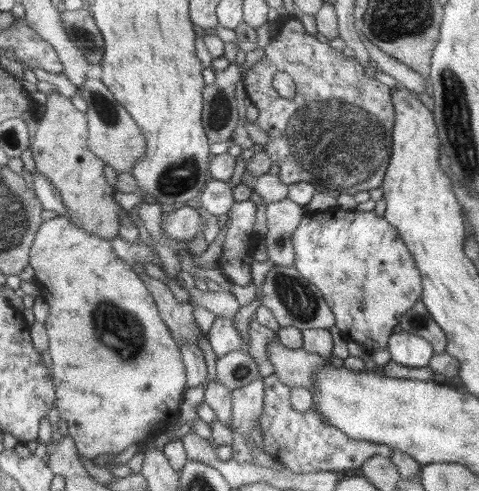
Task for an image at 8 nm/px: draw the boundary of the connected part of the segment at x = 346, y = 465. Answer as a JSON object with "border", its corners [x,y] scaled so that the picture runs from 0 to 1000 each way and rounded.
{"border":[[[574,764],[547,770],[551,780],[551,827],[539,853],[537,874],[549,886],[549,921],[572,939],[587,943],[593,957],[620,967],[662,959],[716,963],[758,949],[770,931],[795,927],[816,935],[816,914],[808,906],[781,900],[731,896],[710,874],[681,862],[658,833],[628,841],[612,833],[605,819],[605,788]]]}

